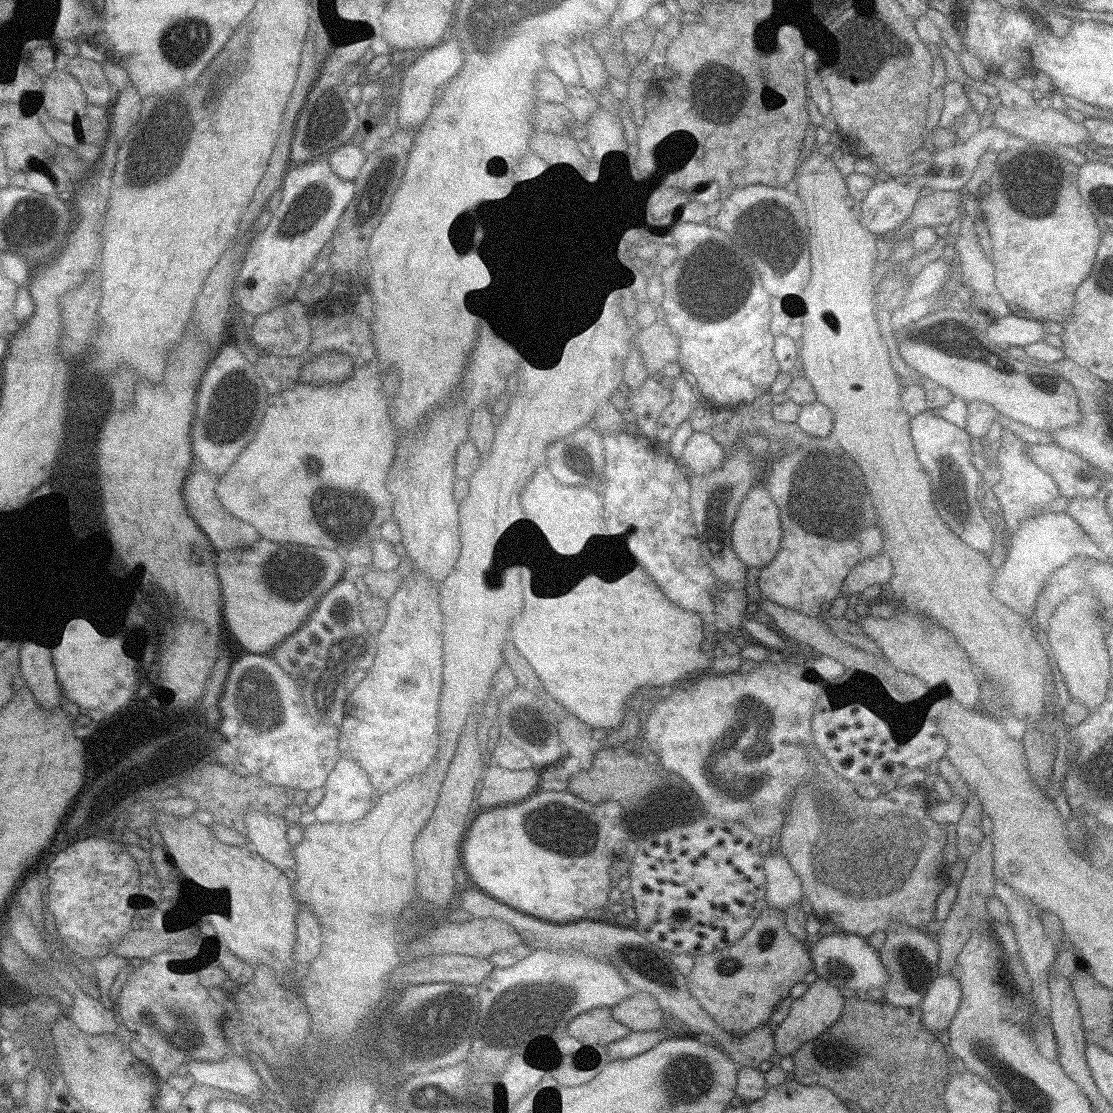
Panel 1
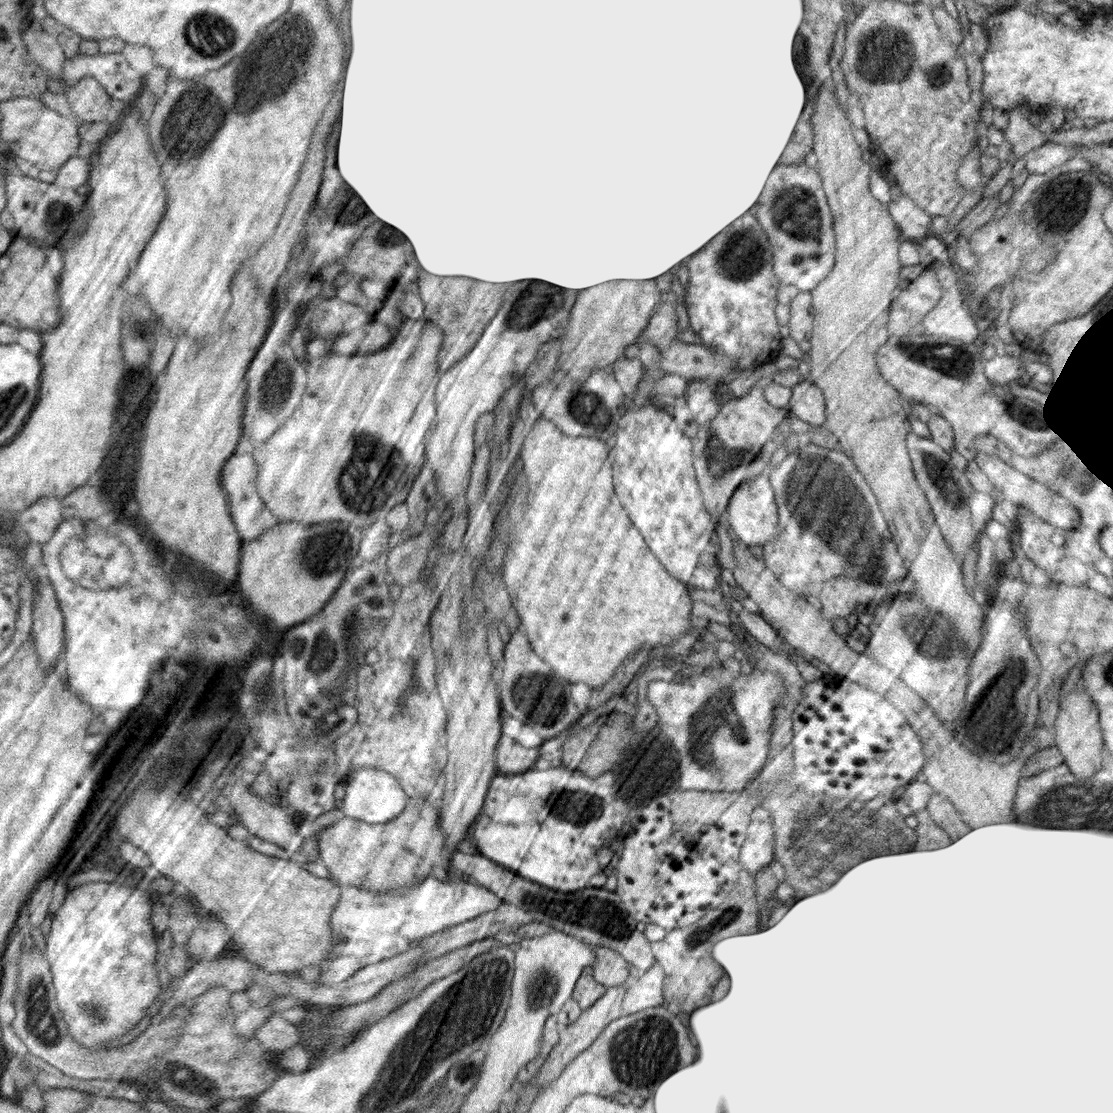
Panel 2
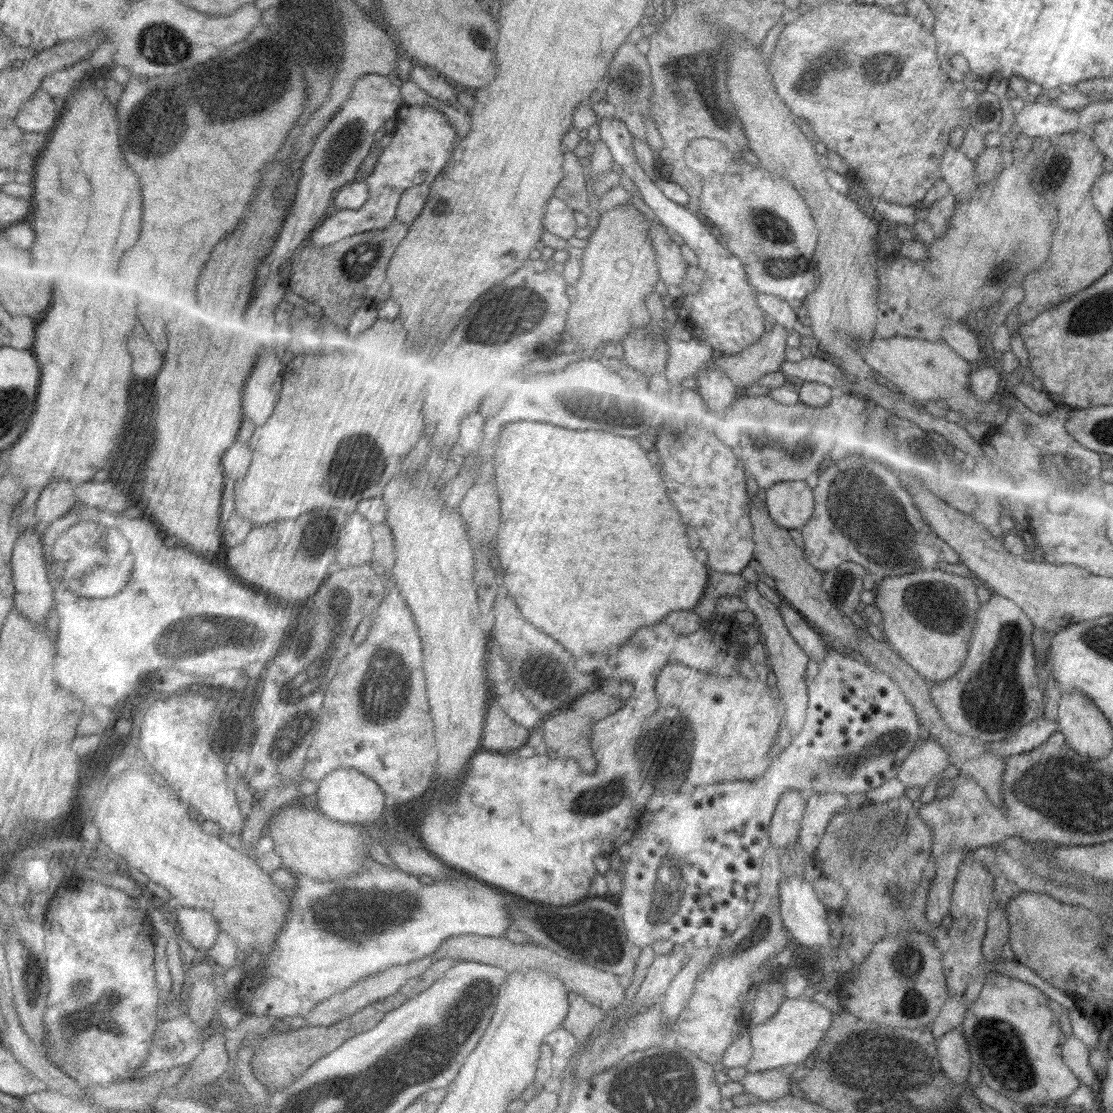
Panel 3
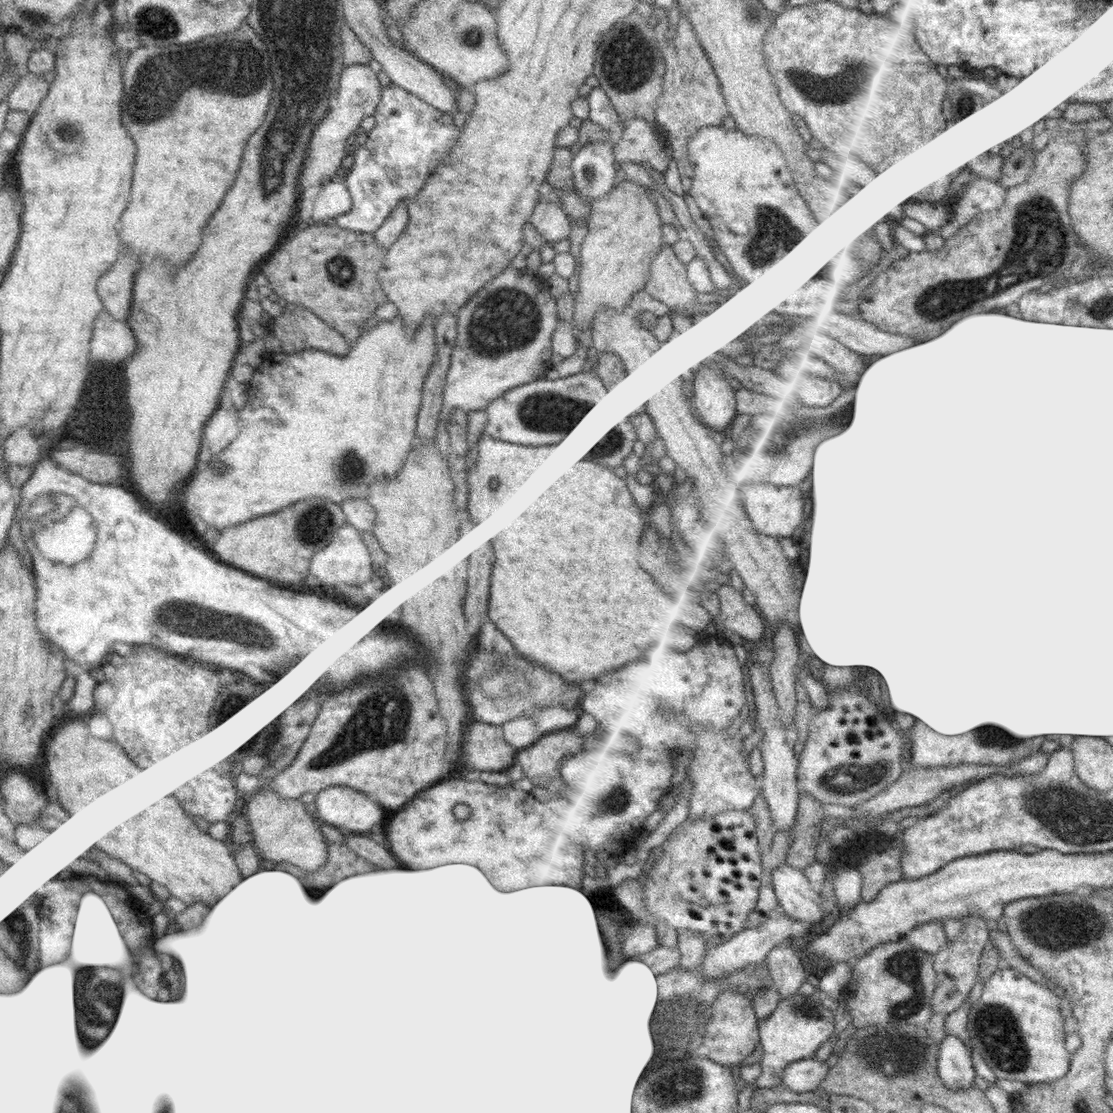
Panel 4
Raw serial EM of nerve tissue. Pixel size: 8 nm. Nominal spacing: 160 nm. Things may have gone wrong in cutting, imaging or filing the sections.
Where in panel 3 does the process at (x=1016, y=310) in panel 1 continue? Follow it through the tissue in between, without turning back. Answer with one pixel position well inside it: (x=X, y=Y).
(x=1067, y=169)

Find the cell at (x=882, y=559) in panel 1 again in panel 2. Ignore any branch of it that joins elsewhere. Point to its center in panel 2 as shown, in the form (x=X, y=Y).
(x=837, y=598)

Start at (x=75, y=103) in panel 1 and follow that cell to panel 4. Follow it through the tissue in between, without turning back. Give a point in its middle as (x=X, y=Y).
(x=28, y=95)

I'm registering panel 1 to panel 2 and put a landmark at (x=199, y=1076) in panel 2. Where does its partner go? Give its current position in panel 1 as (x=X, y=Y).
(x=165, y=1026)

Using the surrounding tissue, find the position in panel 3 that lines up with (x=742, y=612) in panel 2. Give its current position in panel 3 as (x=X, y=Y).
(x=769, y=594)

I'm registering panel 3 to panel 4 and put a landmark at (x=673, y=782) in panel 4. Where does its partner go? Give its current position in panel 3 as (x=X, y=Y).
(x=678, y=765)

